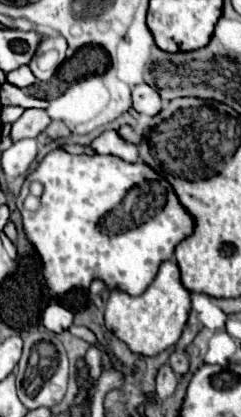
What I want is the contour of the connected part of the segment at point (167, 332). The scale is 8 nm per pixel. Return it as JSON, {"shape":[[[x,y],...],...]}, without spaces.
{"shape":[[[175,260],[161,262],[155,280],[147,286],[141,296],[131,296],[119,288],[111,290],[111,296],[105,306],[105,326],[123,340],[131,352],[141,356],[155,356],[169,346],[177,344],[181,338],[181,330],[189,318],[191,310],[191,294],[181,286],[179,270]]]}

